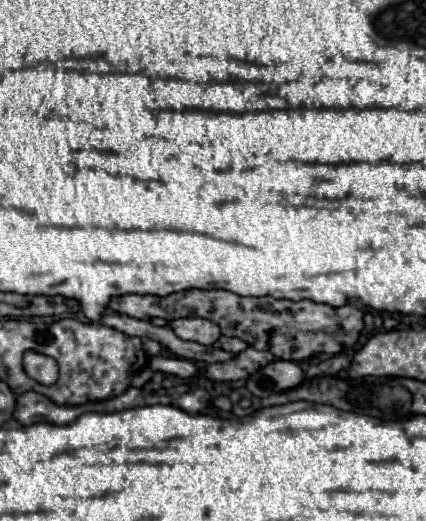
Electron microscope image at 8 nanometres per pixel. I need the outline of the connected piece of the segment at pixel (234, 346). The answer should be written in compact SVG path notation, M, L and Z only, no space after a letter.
M221 336L221 338L217 340L217 346L223 348L223 350L227 350L227 352L233 352L233 354L239 354L239 352L243 352L243 350L247 348L247 344L245 344L243 340L229 338L229 336Z

